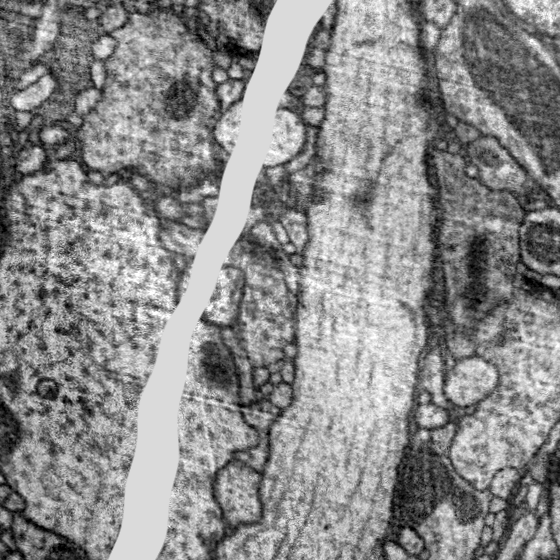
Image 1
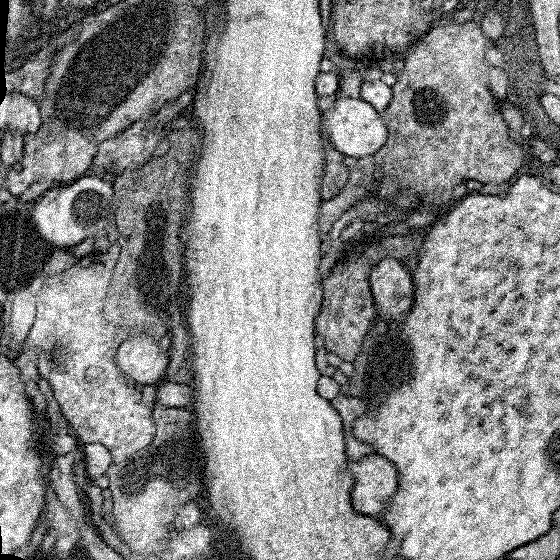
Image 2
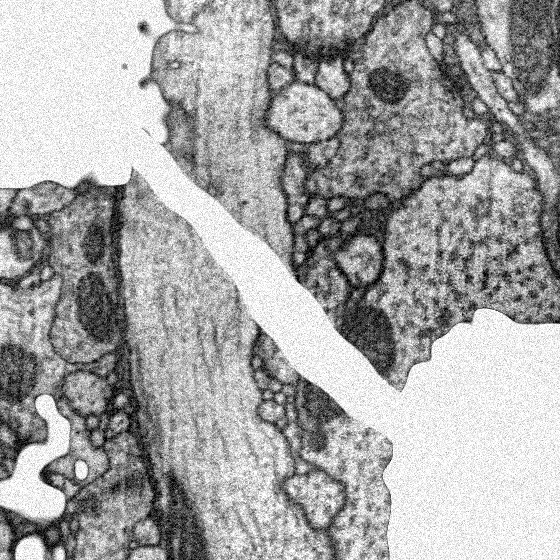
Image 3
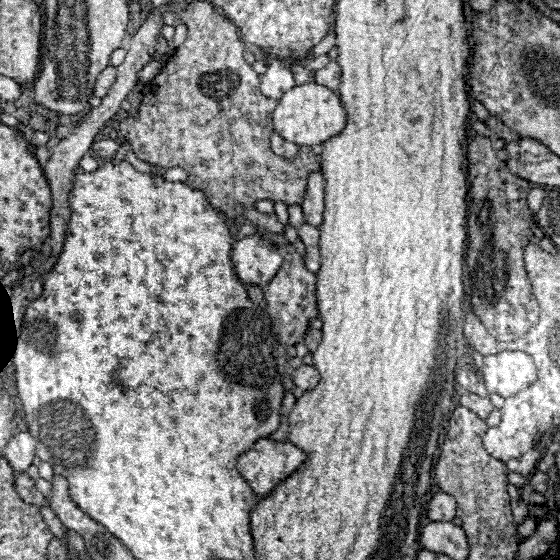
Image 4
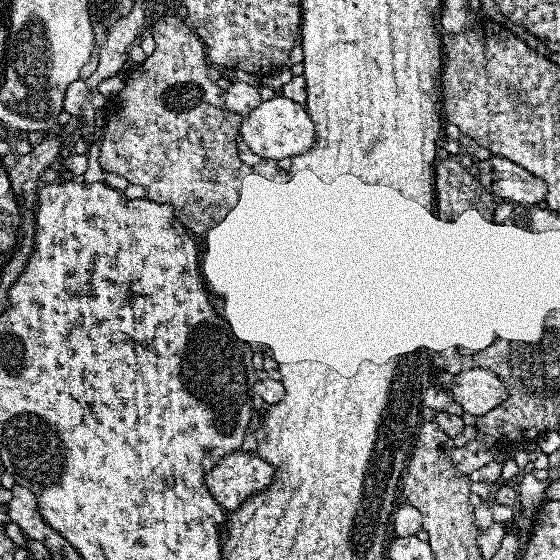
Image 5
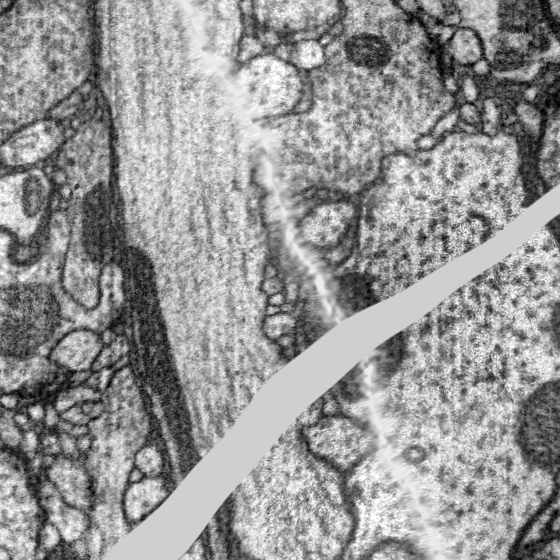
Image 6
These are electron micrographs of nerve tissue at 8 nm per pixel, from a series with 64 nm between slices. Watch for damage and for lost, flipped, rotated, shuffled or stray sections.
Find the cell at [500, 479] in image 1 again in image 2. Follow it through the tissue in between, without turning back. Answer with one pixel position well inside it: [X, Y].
[96, 458]

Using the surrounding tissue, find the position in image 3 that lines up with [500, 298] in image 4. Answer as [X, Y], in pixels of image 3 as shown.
[85, 322]

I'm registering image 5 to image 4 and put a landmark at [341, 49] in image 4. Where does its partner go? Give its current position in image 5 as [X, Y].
[307, 64]

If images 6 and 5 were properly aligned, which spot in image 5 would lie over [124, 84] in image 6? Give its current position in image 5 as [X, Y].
[419, 134]

